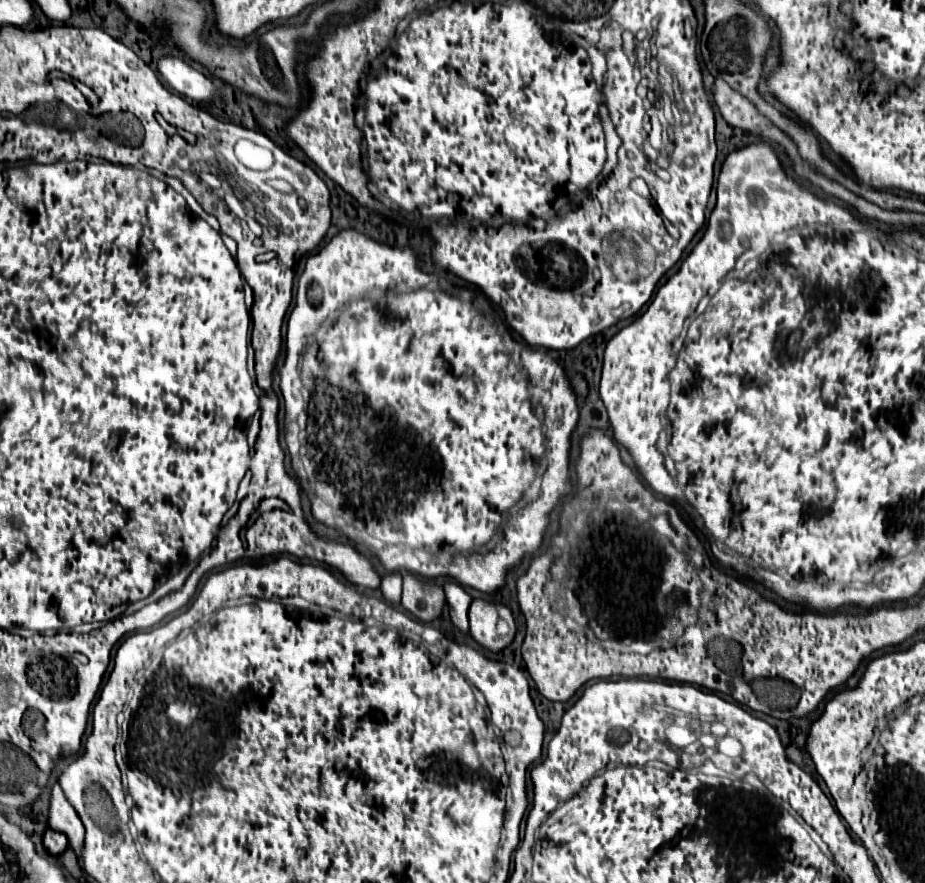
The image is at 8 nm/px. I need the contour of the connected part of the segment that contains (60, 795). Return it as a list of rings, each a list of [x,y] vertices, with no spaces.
[[[54,783],[52,793],[50,793],[48,825],[68,837],[70,847],[74,847],[78,861],[80,861],[80,851],[82,851],[82,843],[84,843],[84,825],[82,825],[76,809],[66,799],[60,783]]]

